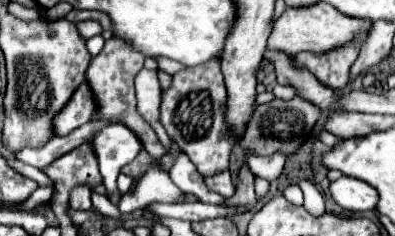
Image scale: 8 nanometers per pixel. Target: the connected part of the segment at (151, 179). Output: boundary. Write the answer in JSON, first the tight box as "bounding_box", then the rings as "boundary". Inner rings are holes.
{"bounding_box":[119,169,197,215],"boundary":[[[149,169],[139,183],[135,185],[133,193],[127,193],[121,197],[119,203],[119,211],[123,215],[129,215],[137,209],[143,209],[145,205],[159,201],[159,203],[195,203],[197,197],[195,195],[187,195],[181,193],[173,181],[169,179],[169,175],[165,171],[157,171],[157,169]]]}

